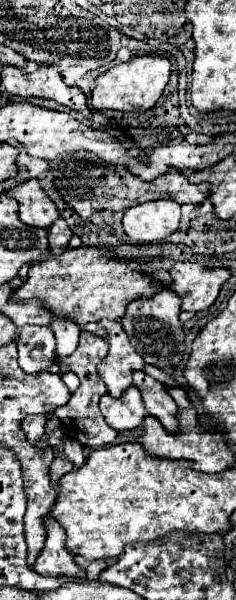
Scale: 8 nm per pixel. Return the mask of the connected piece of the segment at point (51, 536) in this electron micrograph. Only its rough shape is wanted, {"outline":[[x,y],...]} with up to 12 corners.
{"outline":[[49,515],[45,547],[33,569],[39,575],[85,579],[65,549],[65,531]]}

